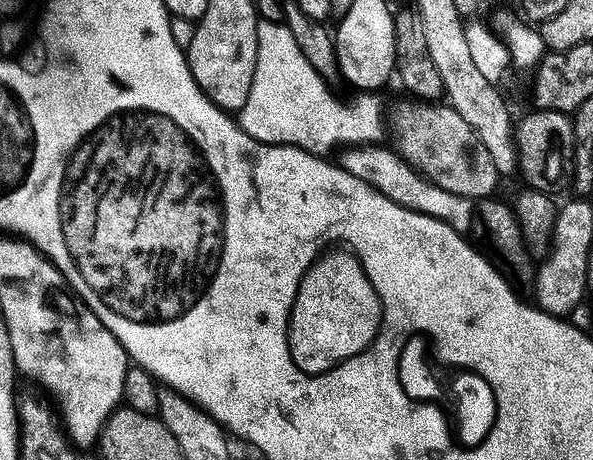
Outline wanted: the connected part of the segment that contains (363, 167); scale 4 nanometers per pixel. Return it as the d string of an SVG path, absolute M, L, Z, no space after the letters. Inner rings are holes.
M374 147L369 151L346 151L341 154L340 164L343 169L356 175L364 183L371 185L376 192L382 193L392 203L404 207L413 213L428 215L463 235L476 225L476 205L466 197L452 195L452 191L444 191L444 187L436 187L422 173L412 168L393 148Z

